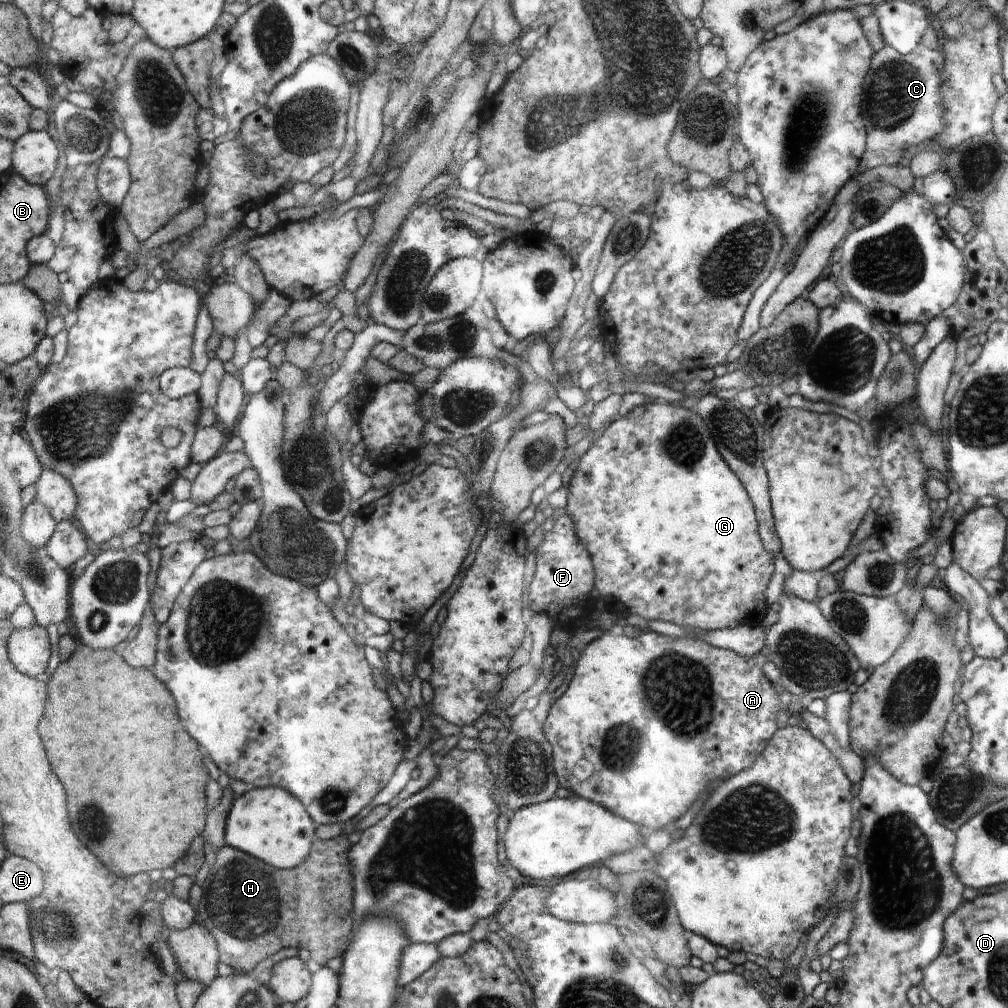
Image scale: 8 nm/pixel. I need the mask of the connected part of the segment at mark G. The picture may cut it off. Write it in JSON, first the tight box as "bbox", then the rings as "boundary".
{"bbox":[565,399,776,631],"boundary":[[[654,399],[652,403],[643,403],[627,416],[611,422],[598,440],[578,459],[577,470],[569,483],[565,507],[567,514],[575,521],[575,529],[580,540],[591,553],[595,567],[596,590],[600,592],[602,598],[608,599],[609,602],[615,600],[622,602],[632,614],[642,616],[646,621],[663,620],[692,630],[704,631],[748,624],[756,608],[760,608],[760,604],[768,604],[768,588],[772,588],[772,580],[776,580],[776,556],[762,542],[756,511],[744,485],[730,470],[718,451],[718,446],[714,446],[708,424],[698,413],[682,406],[672,406],[666,401],[659,404]]]}

